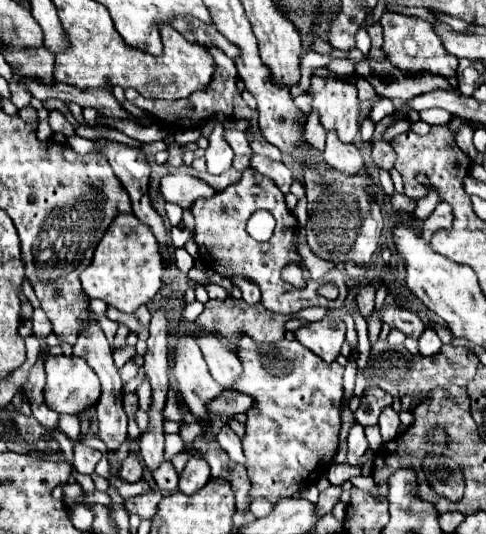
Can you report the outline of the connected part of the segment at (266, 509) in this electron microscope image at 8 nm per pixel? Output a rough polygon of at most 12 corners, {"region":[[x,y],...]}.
{"region":[[265,498],[251,502],[251,514],[265,518],[273,510],[273,504]]}

